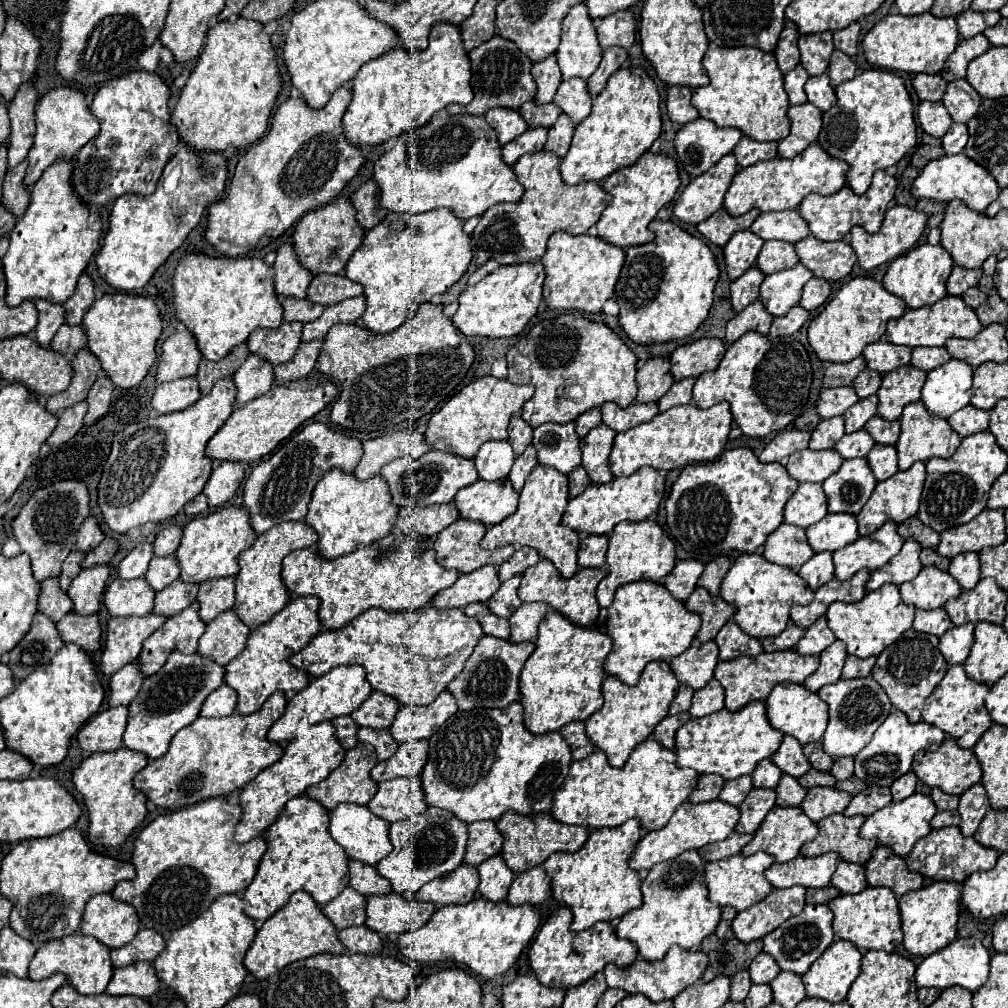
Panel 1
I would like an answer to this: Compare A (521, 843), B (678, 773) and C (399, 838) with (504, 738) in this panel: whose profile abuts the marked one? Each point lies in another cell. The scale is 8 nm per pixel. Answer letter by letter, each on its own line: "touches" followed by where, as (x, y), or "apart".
A: touches (522, 814)
B: touches (560, 786)
C: touches (449, 814)

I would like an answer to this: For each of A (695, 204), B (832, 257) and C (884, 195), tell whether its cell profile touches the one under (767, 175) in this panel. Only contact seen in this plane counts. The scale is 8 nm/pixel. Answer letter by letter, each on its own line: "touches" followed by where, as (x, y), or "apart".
A: touches (729, 187)
B: apart
C: touches (820, 195)

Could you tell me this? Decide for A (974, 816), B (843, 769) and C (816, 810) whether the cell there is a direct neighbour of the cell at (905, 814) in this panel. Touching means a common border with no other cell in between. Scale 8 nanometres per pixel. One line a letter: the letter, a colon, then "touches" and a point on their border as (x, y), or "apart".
A: apart
B: apart
C: apart

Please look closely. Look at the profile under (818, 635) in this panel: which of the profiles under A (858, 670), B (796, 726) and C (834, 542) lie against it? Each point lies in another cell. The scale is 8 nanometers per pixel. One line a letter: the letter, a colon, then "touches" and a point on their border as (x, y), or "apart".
A: apart
B: apart
C: apart

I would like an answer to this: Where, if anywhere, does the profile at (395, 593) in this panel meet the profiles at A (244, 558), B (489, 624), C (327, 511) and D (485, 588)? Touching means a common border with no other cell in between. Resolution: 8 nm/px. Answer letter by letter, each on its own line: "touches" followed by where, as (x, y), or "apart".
A: touches (281, 569)
B: apart
C: touches (355, 549)
D: touches (445, 587)

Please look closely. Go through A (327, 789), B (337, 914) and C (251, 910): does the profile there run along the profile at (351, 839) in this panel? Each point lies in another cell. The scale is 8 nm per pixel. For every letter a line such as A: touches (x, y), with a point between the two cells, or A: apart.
A: touches (347, 802)
B: apart
C: touches (333, 839)

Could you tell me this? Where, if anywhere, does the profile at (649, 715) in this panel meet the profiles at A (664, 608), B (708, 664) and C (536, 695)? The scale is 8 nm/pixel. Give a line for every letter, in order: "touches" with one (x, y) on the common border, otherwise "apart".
A: touches (640, 674)
B: touches (673, 673)
C: touches (602, 697)

